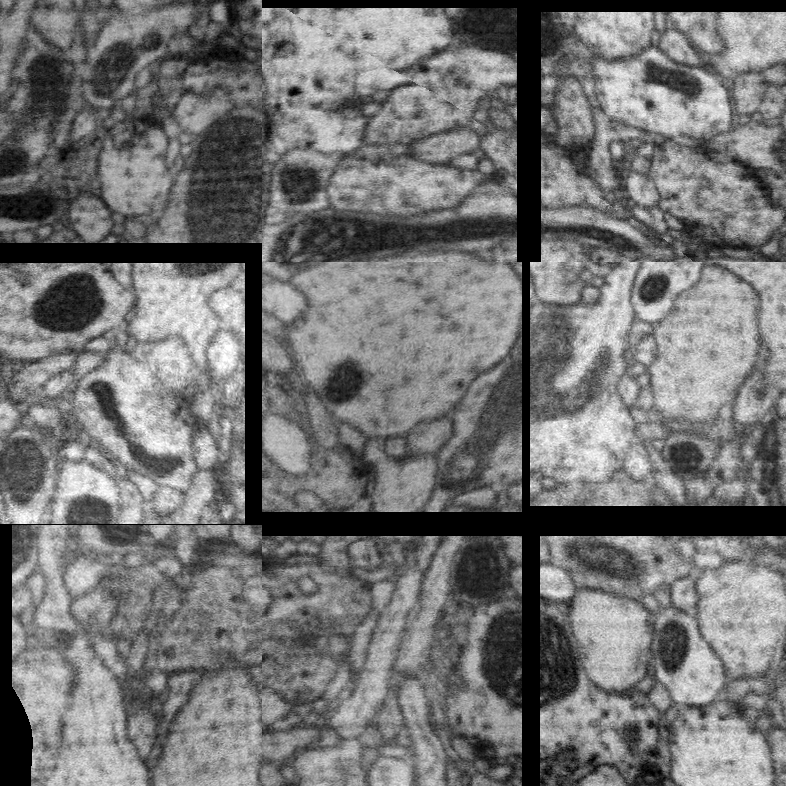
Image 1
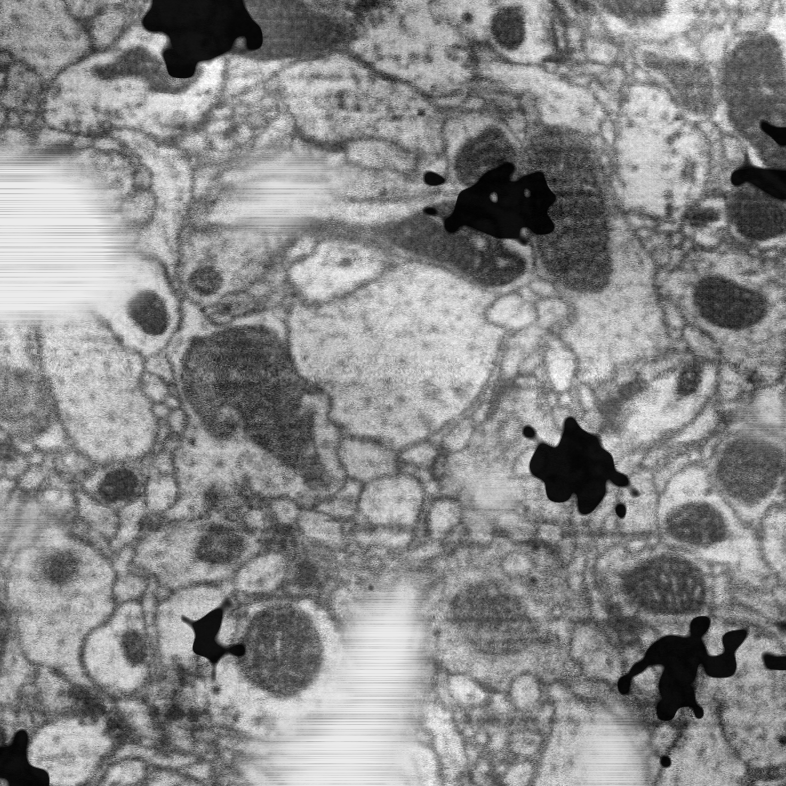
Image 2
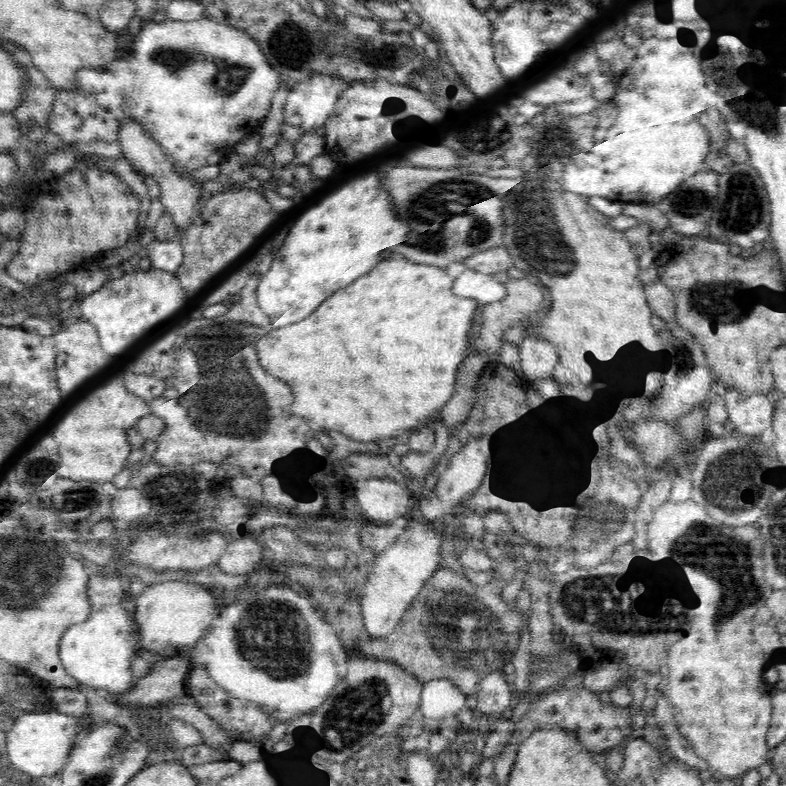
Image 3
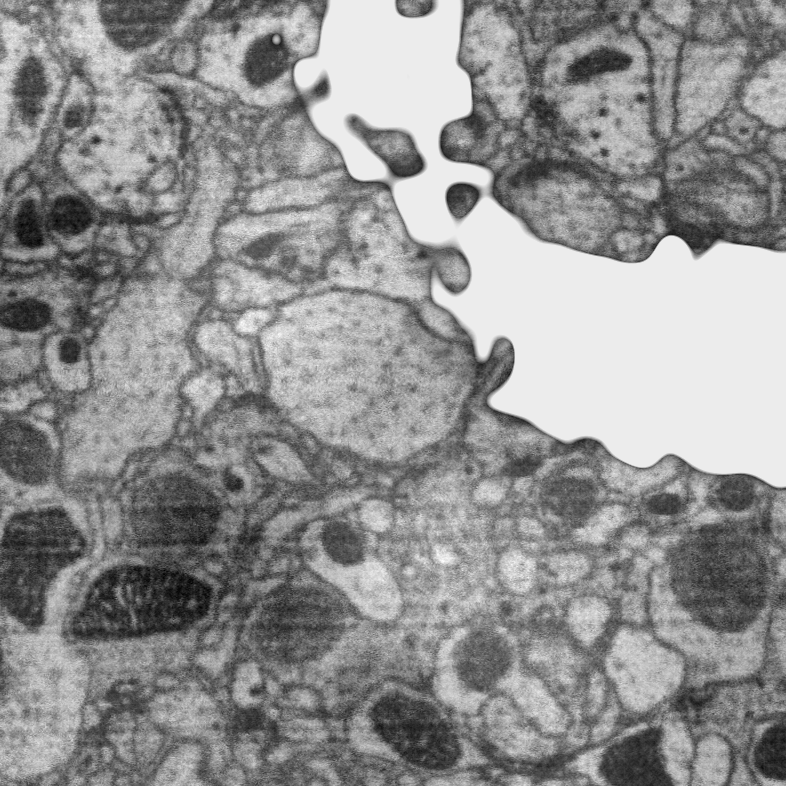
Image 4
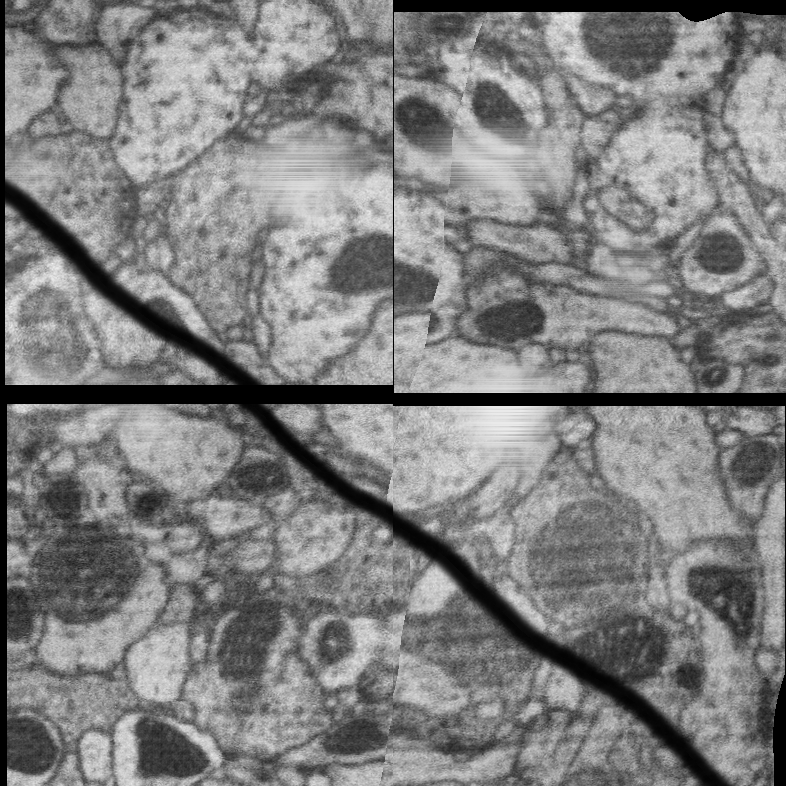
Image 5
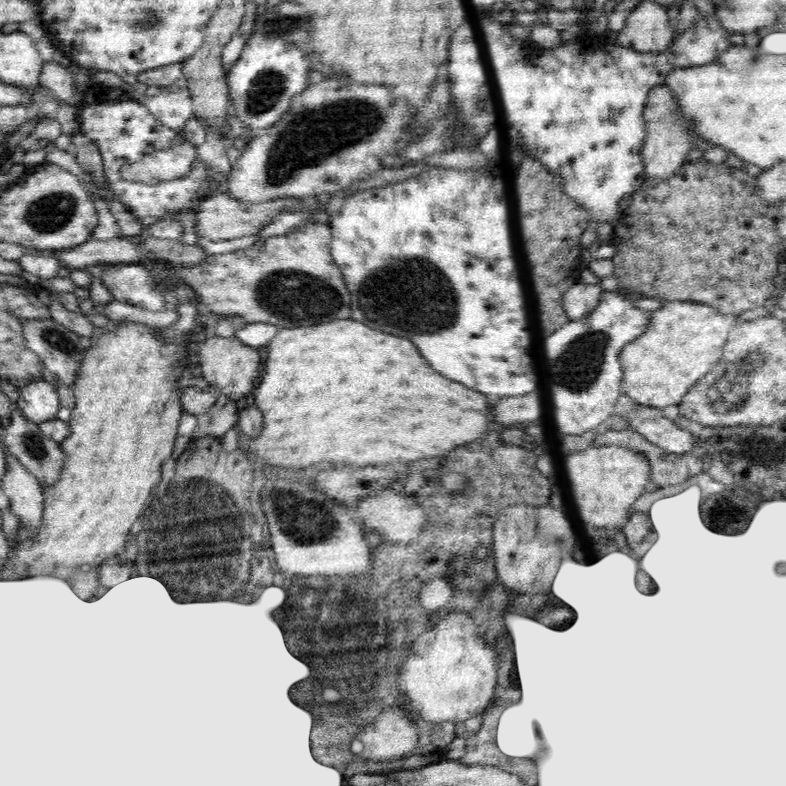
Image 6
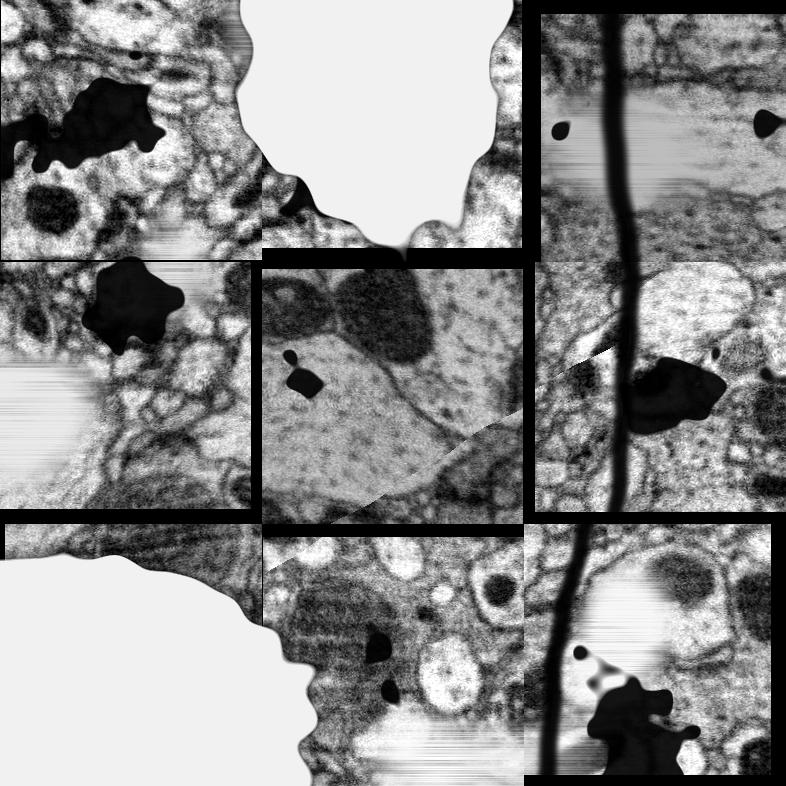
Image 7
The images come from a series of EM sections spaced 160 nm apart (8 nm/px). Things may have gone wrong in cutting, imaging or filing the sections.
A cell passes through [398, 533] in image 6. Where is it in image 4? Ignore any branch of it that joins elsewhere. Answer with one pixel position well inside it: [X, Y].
[375, 515]

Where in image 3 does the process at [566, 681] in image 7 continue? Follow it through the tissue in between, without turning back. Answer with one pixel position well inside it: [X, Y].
[95, 654]

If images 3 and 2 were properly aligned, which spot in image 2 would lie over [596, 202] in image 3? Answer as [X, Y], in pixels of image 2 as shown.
[626, 222]

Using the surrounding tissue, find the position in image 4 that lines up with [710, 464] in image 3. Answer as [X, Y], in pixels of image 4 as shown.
[58, 447]

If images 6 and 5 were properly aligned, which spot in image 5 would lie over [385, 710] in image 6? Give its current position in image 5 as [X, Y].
[422, 701]

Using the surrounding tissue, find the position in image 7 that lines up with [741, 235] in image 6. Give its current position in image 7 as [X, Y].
[739, 242]

